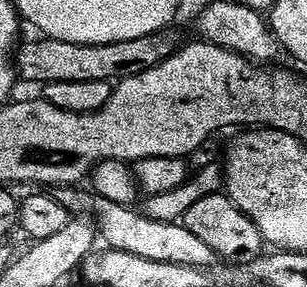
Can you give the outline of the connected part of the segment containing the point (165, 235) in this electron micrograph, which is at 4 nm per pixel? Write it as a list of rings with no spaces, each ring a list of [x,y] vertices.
[[[92,198],[90,214],[97,224],[98,234],[113,251],[133,253],[133,257],[145,257],[145,261],[165,261],[165,265],[187,265],[189,267],[211,267],[213,256],[209,245],[184,227],[182,222],[166,223],[153,221],[142,215],[135,207],[117,205],[108,199]]]

